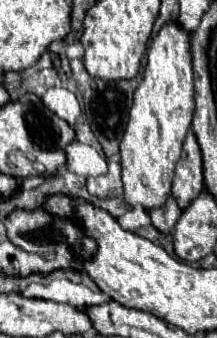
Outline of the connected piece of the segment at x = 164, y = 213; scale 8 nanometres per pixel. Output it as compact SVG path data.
M170 195L166 199L166 203L162 207L156 207L156 209L150 209L150 217L152 217L152 225L162 231L162 233L170 233L180 217L182 209L178 207L176 199Z

